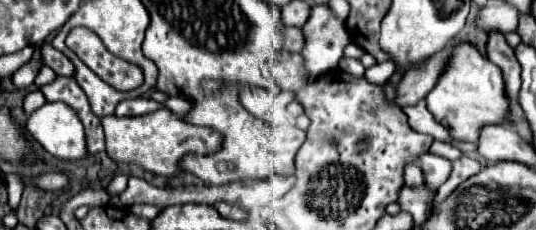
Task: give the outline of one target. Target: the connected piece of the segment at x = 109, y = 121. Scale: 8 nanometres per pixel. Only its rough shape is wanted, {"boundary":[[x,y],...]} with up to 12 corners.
{"boundary":[[169,108],[101,120],[107,154],[179,176],[187,154],[221,148],[217,130]]}

